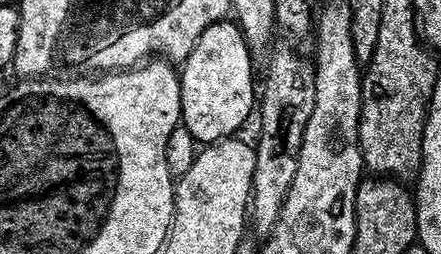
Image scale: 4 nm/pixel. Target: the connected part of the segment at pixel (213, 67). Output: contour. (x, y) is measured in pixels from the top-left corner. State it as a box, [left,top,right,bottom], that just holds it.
[181,19,257,144]

